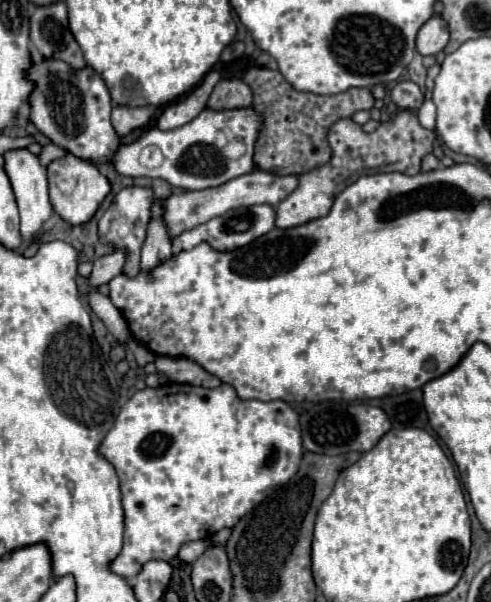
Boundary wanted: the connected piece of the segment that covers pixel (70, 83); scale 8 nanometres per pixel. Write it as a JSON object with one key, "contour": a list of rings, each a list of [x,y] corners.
{"contour":[[[48,58],[34,62],[28,78],[36,82],[30,96],[30,120],[42,134],[82,160],[112,160],[112,154],[120,146],[120,138],[110,124],[110,94],[104,80],[92,68],[86,66],[82,70],[72,70],[66,62]]]}

